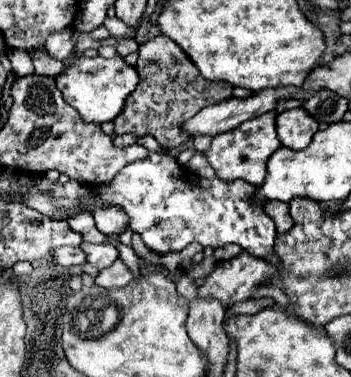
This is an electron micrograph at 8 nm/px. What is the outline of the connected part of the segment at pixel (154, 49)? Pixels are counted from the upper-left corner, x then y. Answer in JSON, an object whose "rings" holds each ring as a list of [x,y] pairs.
{"rings":[[[157,36],[157,38],[141,44],[139,60],[137,60],[135,68],[143,80],[139,82],[133,96],[129,96],[129,100],[125,102],[125,112],[121,112],[121,116],[117,116],[117,120],[113,120],[115,134],[129,134],[129,132],[135,136],[151,134],[157,138],[157,142],[165,150],[177,148],[189,138],[189,136],[185,136],[185,132],[181,132],[179,124],[183,124],[185,120],[195,116],[205,106],[231,98],[231,90],[233,90],[231,84],[205,80],[197,72],[195,64],[189,60],[189,56],[181,48],[177,48],[177,44],[167,36]]]}

